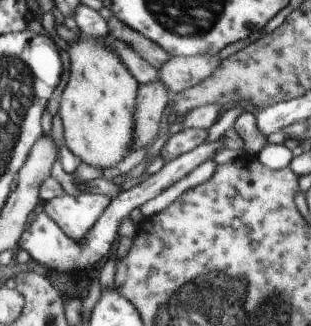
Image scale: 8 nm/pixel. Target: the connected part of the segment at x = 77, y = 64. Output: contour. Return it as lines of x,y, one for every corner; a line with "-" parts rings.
76,33
78,39
74,43
66,43
68,53
69,69
68,79
60,93
59,107
57,113
63,127
64,145
68,151
77,159
77,162
86,163
90,167
98,167
101,170
114,167
118,161
128,153
132,139
134,139
134,101
136,99
136,81
128,71
128,67
108,47
104,37
90,37

